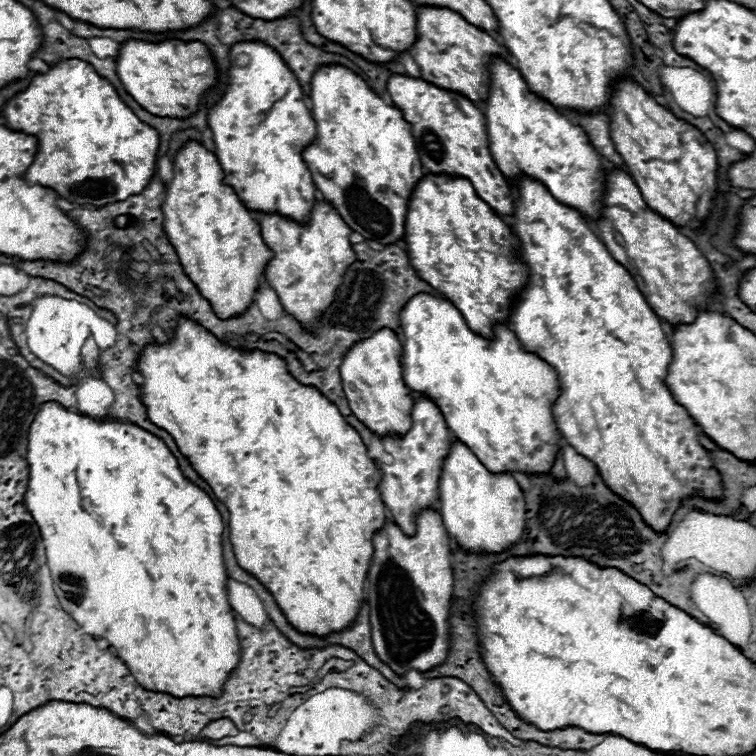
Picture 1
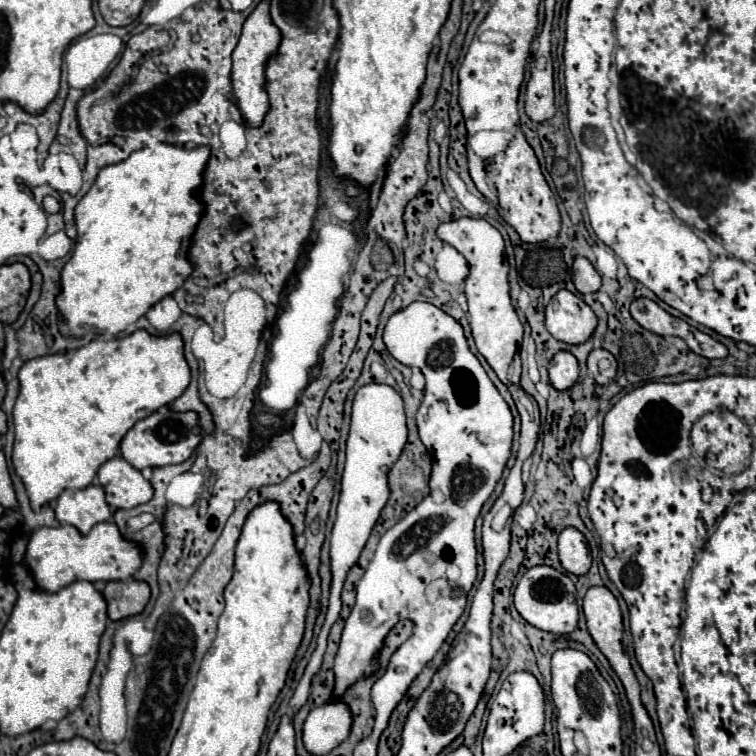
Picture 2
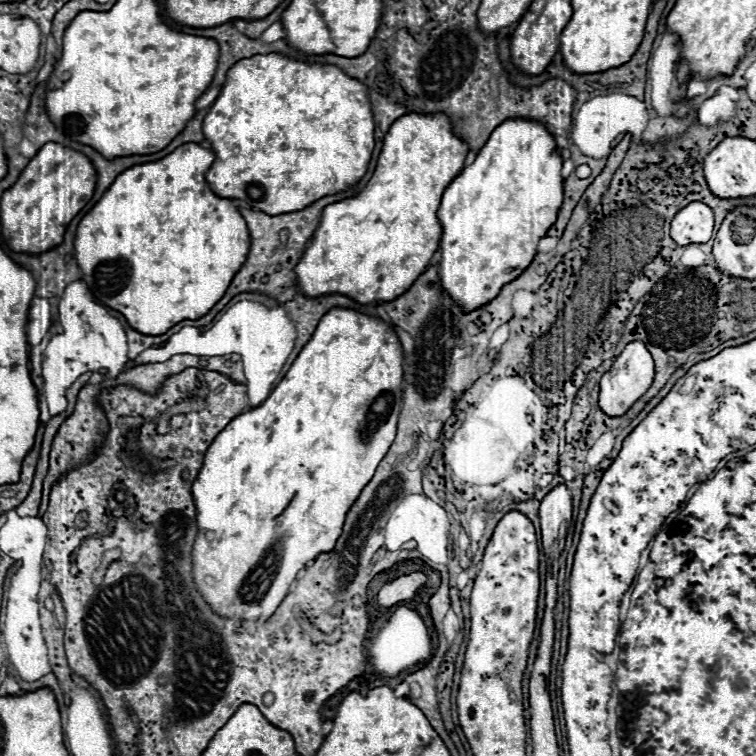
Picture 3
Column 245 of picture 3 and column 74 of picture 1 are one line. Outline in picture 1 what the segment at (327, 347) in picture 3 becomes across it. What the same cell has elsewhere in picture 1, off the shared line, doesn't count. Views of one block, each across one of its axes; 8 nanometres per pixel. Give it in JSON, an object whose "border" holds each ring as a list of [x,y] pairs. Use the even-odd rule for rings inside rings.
{"border":[[[46,402],[44,406],[40,406],[36,420],[30,426],[28,464],[30,464],[30,480],[24,500],[28,512],[36,520],[40,534],[44,538],[48,568],[62,608],[78,622],[78,626],[86,634],[108,640],[110,648],[114,648],[116,656],[124,660],[124,664],[130,668],[130,674],[144,690],[166,692],[176,698],[220,696],[230,672],[240,664],[240,640],[236,632],[232,606],[228,602],[228,572],[222,556],[224,522],[212,498],[182,476],[176,458],[158,436],[140,430],[130,422],[116,422],[116,420],[96,422],[94,418],[62,408],[58,402]]]}

